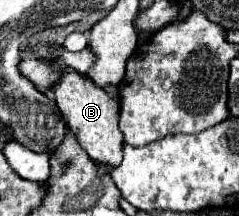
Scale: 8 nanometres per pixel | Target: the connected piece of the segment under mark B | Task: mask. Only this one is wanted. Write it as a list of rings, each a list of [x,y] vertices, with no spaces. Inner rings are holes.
[[[65,67],[61,71],[61,77],[57,83],[53,83],[51,91],[55,95],[57,107],[61,109],[67,121],[67,127],[77,137],[77,143],[81,145],[81,149],[97,163],[105,163],[109,167],[115,167],[117,163],[121,163],[123,135],[117,127],[117,103],[111,101],[111,97],[99,85],[91,83],[89,77],[77,73],[71,67]]]

